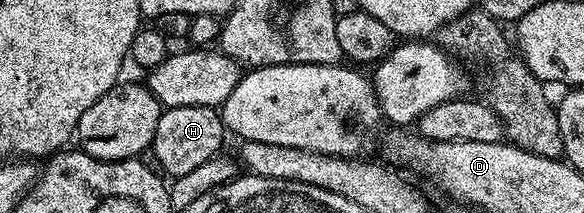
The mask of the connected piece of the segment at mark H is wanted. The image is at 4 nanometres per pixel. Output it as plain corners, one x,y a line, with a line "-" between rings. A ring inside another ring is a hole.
168,106
157,120
157,132
151,141
150,153
155,154
159,161
158,169
164,175
171,174
172,179
180,178
224,149
223,134
223,115
216,107

